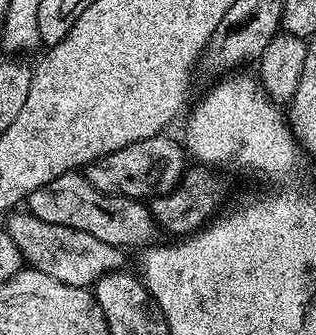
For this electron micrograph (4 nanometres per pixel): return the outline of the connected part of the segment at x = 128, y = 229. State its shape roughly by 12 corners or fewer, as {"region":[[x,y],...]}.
{"region":[[75,170],[37,186],[25,208],[114,248],[160,239],[150,207],[105,194]]}

